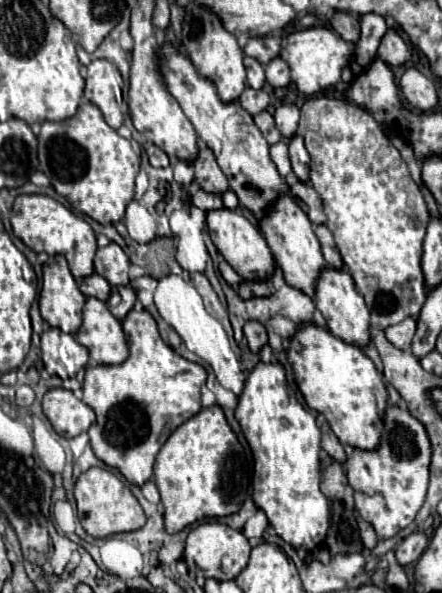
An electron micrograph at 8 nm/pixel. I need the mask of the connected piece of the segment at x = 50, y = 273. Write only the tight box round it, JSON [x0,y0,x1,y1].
[39,255,87,335]

